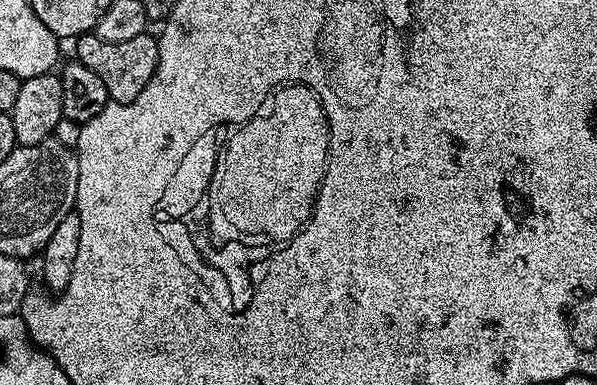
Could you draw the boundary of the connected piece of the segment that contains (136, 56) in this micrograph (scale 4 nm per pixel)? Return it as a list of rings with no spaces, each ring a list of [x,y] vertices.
[[[92,32],[79,35],[74,39],[73,46],[75,46],[74,57],[104,82],[107,97],[112,102],[137,100],[145,84],[149,84],[149,80],[154,76],[159,63],[159,40],[150,33],[133,36],[133,40],[110,42],[101,40]]]

